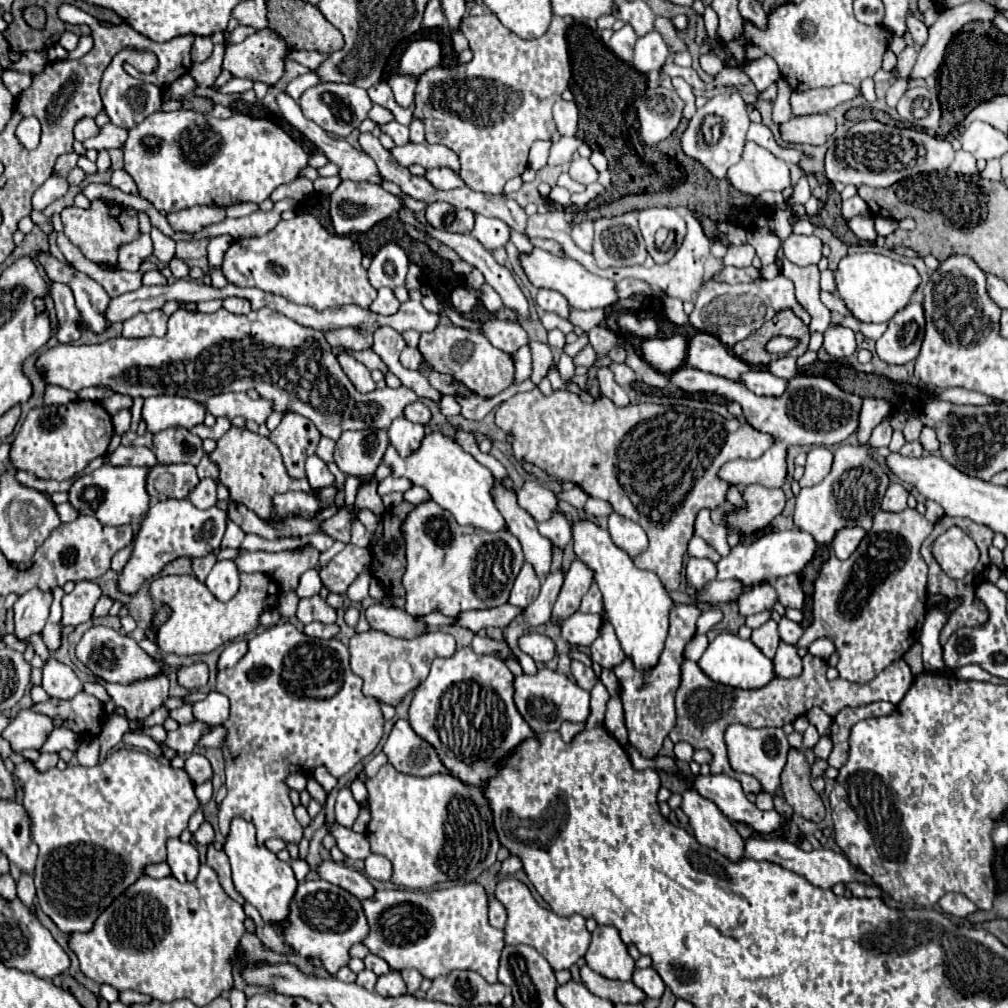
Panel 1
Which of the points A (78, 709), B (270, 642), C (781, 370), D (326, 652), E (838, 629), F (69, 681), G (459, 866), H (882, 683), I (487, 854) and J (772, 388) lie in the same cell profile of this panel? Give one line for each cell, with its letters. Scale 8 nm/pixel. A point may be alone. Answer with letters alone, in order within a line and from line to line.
A
B D
C
E
F
G I
H
J

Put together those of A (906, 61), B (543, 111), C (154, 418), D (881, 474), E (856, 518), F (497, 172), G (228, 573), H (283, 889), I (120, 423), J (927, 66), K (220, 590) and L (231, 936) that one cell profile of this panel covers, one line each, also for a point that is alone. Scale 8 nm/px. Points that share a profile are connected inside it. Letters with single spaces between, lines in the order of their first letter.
A
B F
C
D E
G K
H
I
J
L

